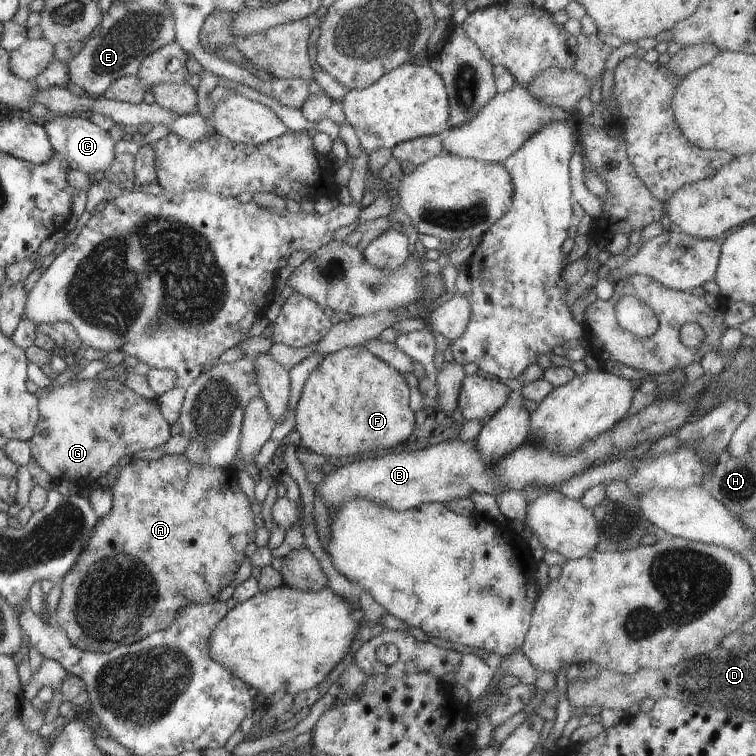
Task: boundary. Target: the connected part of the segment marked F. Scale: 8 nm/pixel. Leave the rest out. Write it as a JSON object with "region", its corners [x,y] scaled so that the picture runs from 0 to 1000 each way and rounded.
{"region":[[[462,458],[437,467],[431,470],[423,478],[423,481],[406,497],[405,505],[402,507],[390,545],[390,566],[397,574],[393,582],[409,595],[429,601],[429,603],[442,603],[442,606],[458,606],[458,603],[468,603],[468,601],[476,601],[476,598],[492,598],[492,595],[500,595],[500,593],[519,593],[519,590],[534,585],[548,569],[550,549],[549,544],[546,544],[541,536],[544,509],[545,505],[540,497],[526,492],[524,487],[511,481],[511,479],[503,476],[499,471],[495,471],[484,459]]]}

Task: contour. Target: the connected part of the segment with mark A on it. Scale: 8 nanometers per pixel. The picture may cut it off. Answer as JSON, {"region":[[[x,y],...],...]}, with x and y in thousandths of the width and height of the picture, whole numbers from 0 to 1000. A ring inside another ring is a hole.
{"region":[[[217,601],[208,608],[175,607],[159,619],[153,638],[148,640],[149,668],[148,675],[132,684],[124,694],[122,706],[108,730],[101,737],[95,751],[79,767],[81,786],[77,795],[74,813],[70,824],[85,832],[89,843],[98,854],[112,861],[142,864],[156,853],[173,853],[188,847],[198,837],[221,832],[234,816],[234,812],[250,799],[271,800],[287,794],[291,782],[302,775],[325,738],[325,729],[335,724],[339,709],[339,683],[331,671],[332,665],[315,640],[315,622],[307,618],[298,620],[283,619],[278,615],[266,615],[250,610],[243,602]]]}

